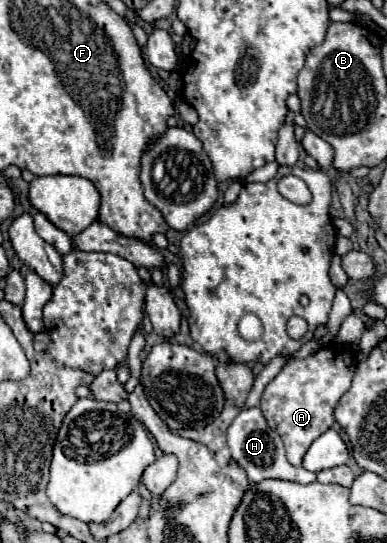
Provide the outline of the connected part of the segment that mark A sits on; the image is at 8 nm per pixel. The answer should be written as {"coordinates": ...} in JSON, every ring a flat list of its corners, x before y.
{"coordinates":[[331,344,303,360,291,360,265,386,261,396,261,410,265,412,271,428,281,436,287,460,293,466,301,466,311,442,333,426,335,406,339,404,339,398,349,390,355,366,355,358,349,354,349,350]]}

